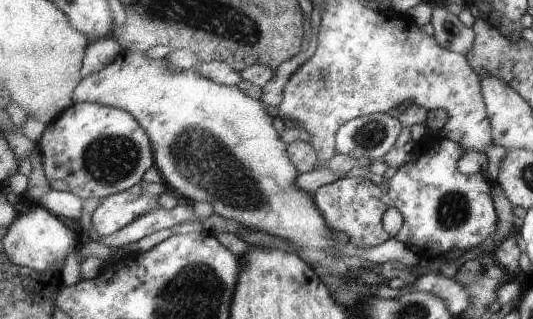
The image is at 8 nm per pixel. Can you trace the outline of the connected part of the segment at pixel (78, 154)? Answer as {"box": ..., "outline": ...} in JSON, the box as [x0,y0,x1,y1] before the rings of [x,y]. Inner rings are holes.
{"box":[37,103,155,198],"outline":[[[73,103],[50,126],[37,144],[42,154],[44,171],[55,191],[67,191],[84,198],[104,198],[134,189],[145,172],[155,166],[154,144],[146,128],[126,110],[97,103]]]}

